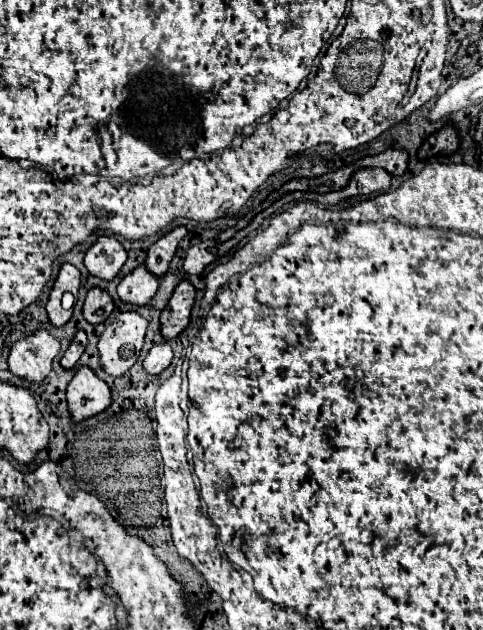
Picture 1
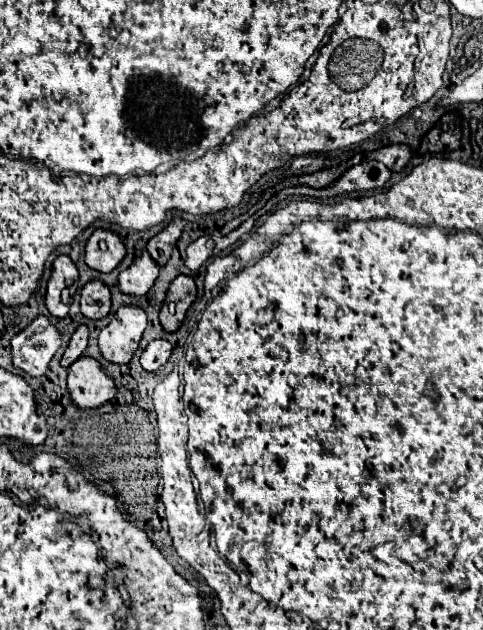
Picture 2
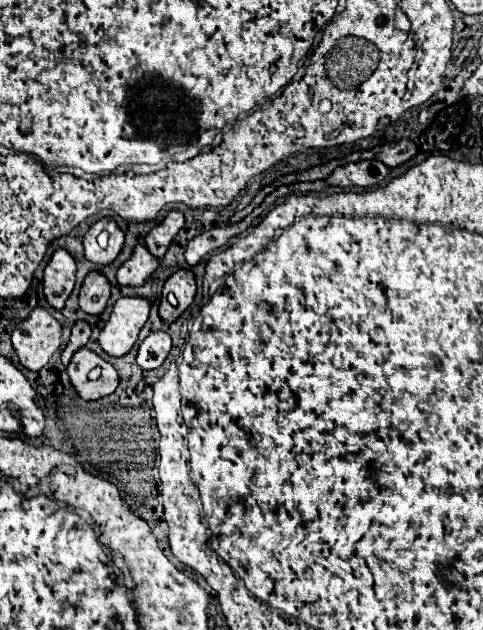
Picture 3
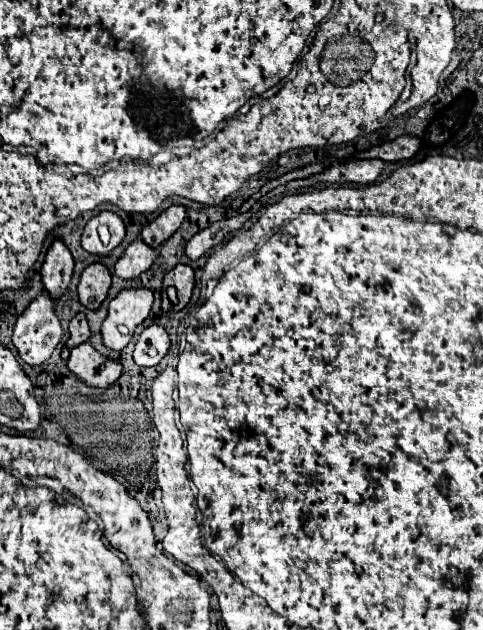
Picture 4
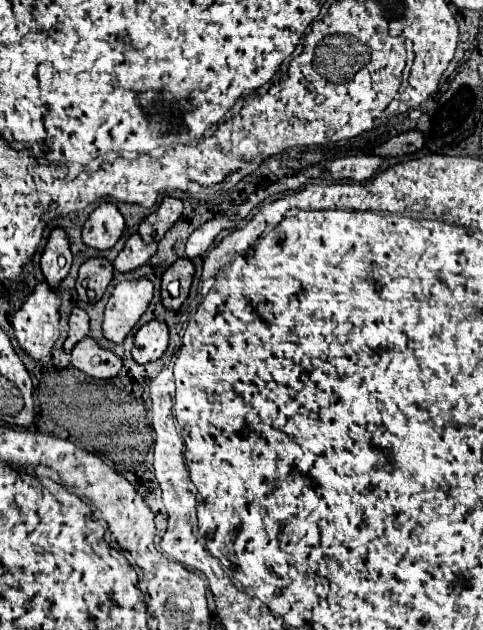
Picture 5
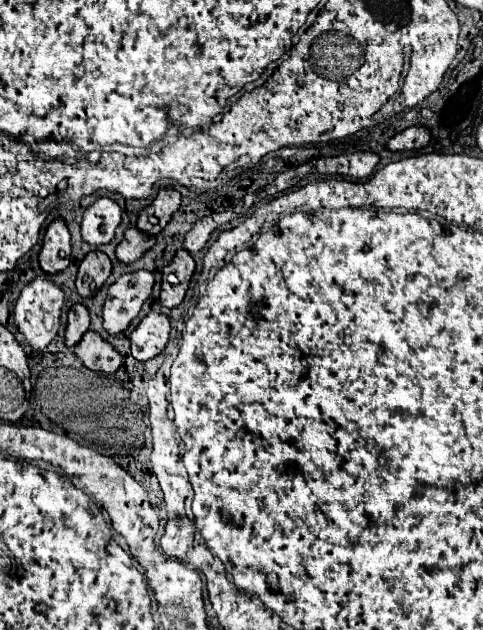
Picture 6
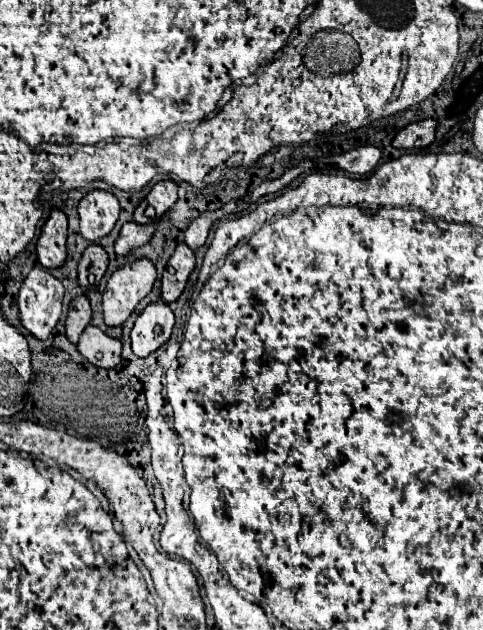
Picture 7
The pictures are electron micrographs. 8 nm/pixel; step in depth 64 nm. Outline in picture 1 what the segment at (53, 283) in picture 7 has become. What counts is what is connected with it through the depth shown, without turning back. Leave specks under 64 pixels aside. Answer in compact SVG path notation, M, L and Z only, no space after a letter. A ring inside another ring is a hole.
M38 330L32 336L18 340L8 356L8 370L30 382L42 382L50 370L56 354L60 352L60 344L46 330Z

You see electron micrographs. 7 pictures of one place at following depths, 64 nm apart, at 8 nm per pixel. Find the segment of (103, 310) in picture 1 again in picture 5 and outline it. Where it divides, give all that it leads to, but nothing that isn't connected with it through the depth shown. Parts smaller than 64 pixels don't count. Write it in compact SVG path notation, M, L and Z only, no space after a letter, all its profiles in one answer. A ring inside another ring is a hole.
M90 258L80 266L80 274L76 280L78 298L88 304L96 304L102 296L108 284L112 282L114 268L106 258Z

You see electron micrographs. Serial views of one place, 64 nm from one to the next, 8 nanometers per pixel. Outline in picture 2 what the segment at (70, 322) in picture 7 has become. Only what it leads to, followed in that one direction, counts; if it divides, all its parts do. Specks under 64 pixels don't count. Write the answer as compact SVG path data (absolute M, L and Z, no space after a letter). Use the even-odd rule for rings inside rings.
M78 326L78 330L72 334L70 344L62 356L62 366L68 368L72 362L76 362L76 358L80 358L84 354L88 346L88 328L86 326Z

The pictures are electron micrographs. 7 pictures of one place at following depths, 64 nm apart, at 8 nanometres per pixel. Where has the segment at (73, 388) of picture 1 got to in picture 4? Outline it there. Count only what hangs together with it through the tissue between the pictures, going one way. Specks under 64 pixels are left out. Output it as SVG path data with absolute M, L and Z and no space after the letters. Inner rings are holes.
M88 342L80 344L80 348L72 348L70 358L66 362L68 370L90 388L110 388L122 372L122 364L102 356Z

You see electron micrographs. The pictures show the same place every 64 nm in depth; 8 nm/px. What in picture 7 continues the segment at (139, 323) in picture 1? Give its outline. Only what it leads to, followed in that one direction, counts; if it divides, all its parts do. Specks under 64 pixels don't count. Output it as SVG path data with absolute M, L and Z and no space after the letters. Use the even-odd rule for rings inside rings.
M142 258L118 268L104 292L104 322L106 326L122 326L136 310L138 302L152 290L156 268L150 260Z

